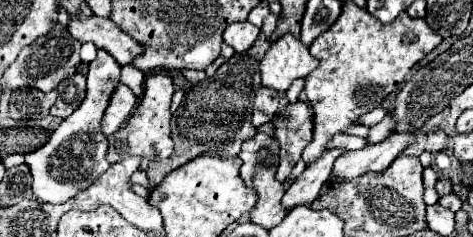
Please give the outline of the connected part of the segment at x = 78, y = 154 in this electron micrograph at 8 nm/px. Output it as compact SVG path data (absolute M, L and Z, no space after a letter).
M99 50L97 58L89 64L87 96L81 106L59 124L45 146L37 148L31 154L25 154L25 164L29 166L33 176L33 194L39 200L49 204L63 204L77 192L89 188L89 184L93 184L93 180L97 180L97 176L101 176L101 172L109 168L109 162L105 160L109 142L101 132L101 118L111 100L111 94L119 84L119 76L121 66L113 60L113 56L107 56L105 50Z

